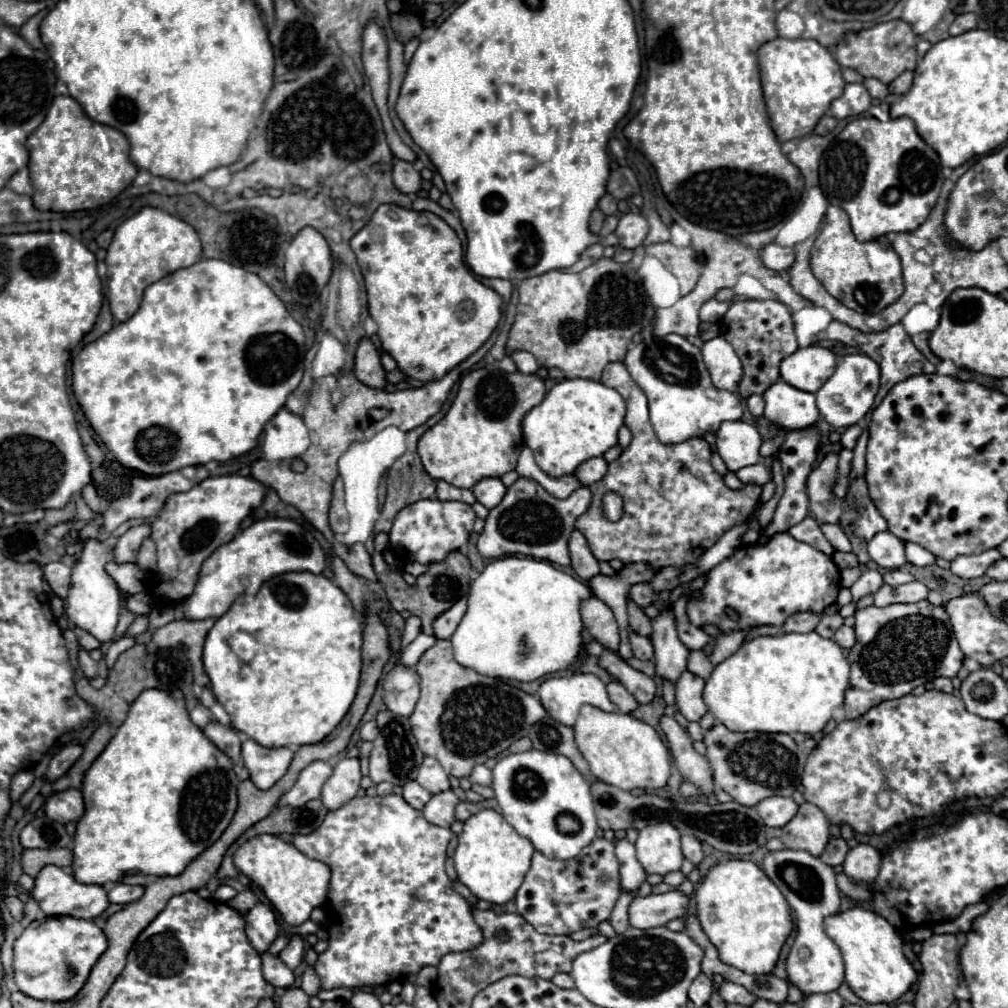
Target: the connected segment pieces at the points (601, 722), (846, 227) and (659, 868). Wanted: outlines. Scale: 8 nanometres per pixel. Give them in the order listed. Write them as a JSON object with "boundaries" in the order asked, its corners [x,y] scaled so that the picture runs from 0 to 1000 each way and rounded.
{"boundaries":[[[[578,699],[570,717],[570,737],[582,753],[586,767],[618,785],[626,783],[658,783],[666,767],[664,743],[656,735],[654,727],[622,707],[600,707],[588,699]]],[[[826,203],[820,207],[814,231],[805,247],[805,267],[828,297],[850,311],[872,311],[896,291],[894,257],[884,241],[878,235],[852,241],[844,229],[842,213]]],[[[662,816],[642,818],[634,822],[630,842],[638,862],[642,866],[654,866],[654,868],[674,864],[678,854],[674,830],[676,830],[674,824]]]]}

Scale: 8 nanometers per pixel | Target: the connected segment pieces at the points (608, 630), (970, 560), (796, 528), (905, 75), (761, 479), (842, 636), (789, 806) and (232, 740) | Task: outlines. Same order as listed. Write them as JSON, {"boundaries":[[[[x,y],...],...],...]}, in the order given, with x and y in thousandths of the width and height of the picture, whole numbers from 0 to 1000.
{"boundaries":[[[[586,592],[576,602],[578,616],[582,626],[602,644],[612,646],[614,644],[614,624],[612,616],[608,612],[608,606],[592,592]]],[[[981,545],[971,551],[955,551],[943,557],[943,568],[953,574],[967,574],[973,572],[989,555],[993,555],[993,549],[989,545]]],[[[799,513],[795,519],[787,521],[787,523],[783,525],[783,531],[785,531],[787,535],[795,537],[795,539],[801,539],[801,541],[805,541],[805,543],[820,549],[820,551],[826,551],[826,547],[828,547],[828,545],[822,541],[822,537],[818,535],[813,519],[811,519],[807,513]]],[[[896,70],[888,80],[882,82],[882,90],[888,94],[896,94],[904,88],[906,84],[906,70]]],[[[751,459],[751,461],[743,461],[743,463],[733,465],[733,467],[731,467],[731,473],[733,473],[737,479],[759,481],[759,479],[765,475],[765,467],[763,467],[757,459]]],[[[836,620],[836,622],[828,628],[828,636],[830,636],[836,644],[844,644],[844,642],[848,640],[848,626],[846,626],[846,622]]],[[[763,791],[753,795],[749,803],[761,820],[777,820],[789,811],[793,799],[785,791]]],[[[207,717],[201,727],[205,729],[205,733],[217,741],[233,759],[237,757],[239,753],[239,735],[237,735],[237,729],[233,723],[227,723],[223,719],[217,719],[217,717]]]]}

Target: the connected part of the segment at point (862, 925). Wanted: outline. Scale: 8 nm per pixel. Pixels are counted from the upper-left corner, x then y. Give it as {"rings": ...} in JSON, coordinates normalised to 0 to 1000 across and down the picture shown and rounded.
{"rings":[[[844,900],[840,904],[818,910],[818,926],[834,941],[838,951],[838,975],[844,983],[860,995],[888,995],[910,973],[910,963],[896,947],[896,934],[892,926],[874,908]]]}

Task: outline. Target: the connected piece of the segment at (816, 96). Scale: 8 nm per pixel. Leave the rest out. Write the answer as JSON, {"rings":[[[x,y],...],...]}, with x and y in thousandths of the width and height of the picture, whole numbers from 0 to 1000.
{"rings":[[[771,37],[753,47],[751,59],[757,96],[771,138],[777,142],[807,132],[811,120],[818,114],[824,100],[830,98],[838,86],[838,80],[834,76],[834,64],[826,59],[822,49],[809,39]]]}

